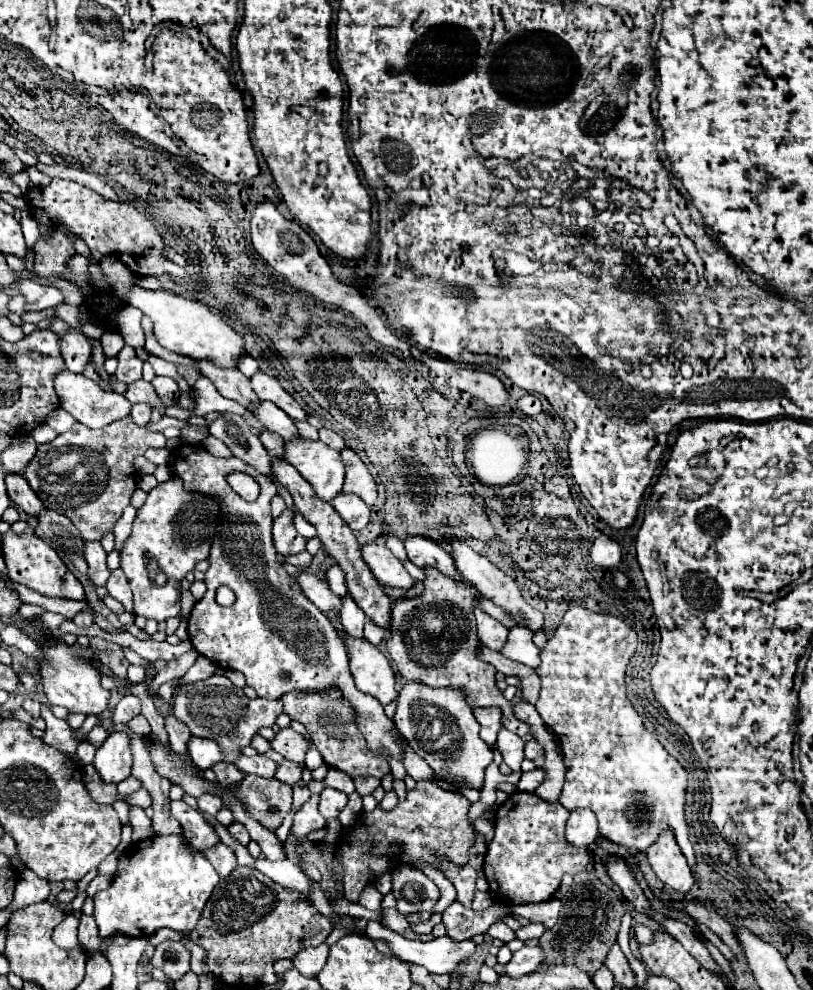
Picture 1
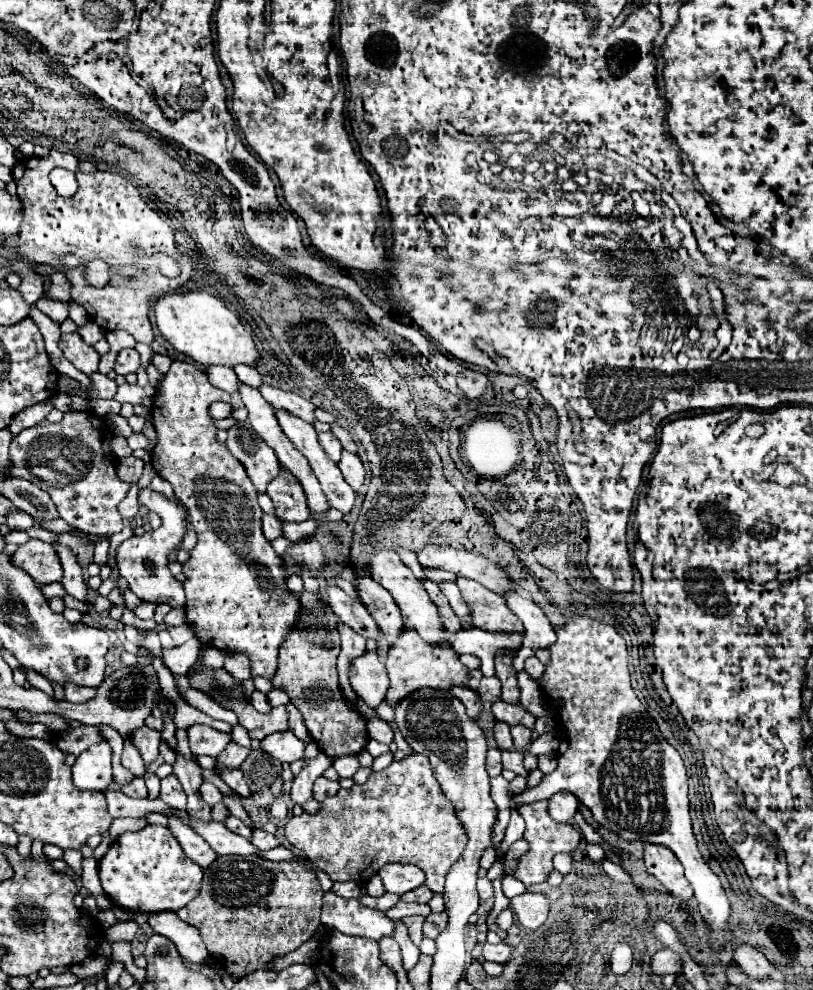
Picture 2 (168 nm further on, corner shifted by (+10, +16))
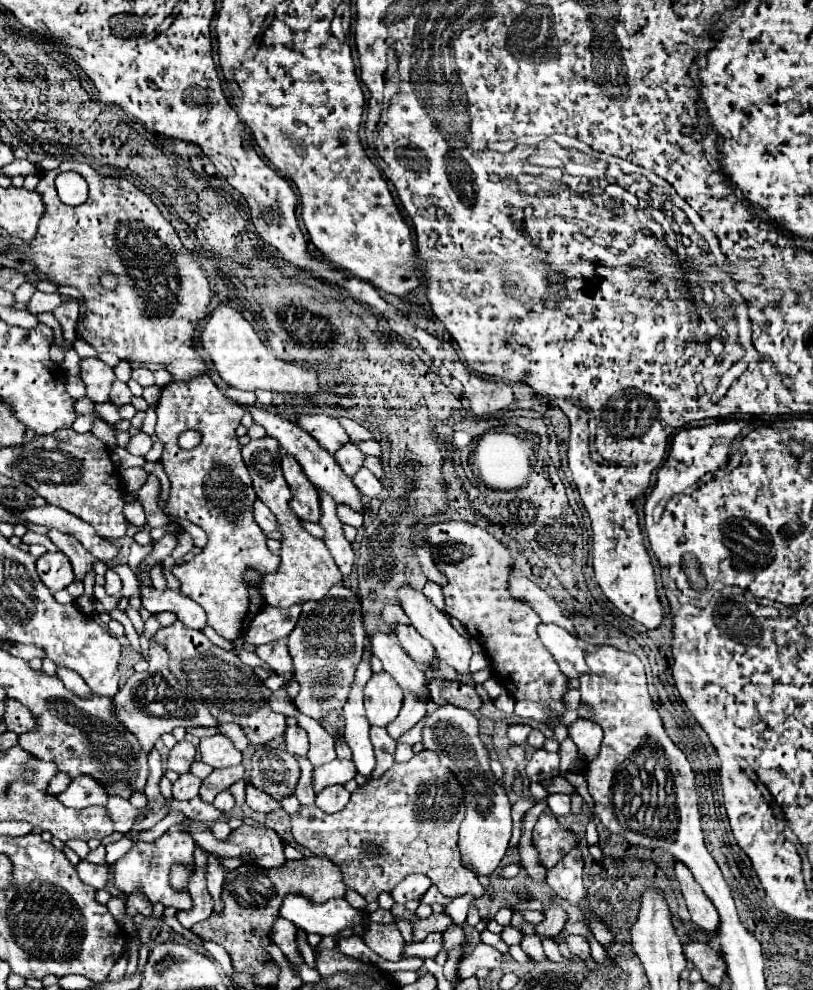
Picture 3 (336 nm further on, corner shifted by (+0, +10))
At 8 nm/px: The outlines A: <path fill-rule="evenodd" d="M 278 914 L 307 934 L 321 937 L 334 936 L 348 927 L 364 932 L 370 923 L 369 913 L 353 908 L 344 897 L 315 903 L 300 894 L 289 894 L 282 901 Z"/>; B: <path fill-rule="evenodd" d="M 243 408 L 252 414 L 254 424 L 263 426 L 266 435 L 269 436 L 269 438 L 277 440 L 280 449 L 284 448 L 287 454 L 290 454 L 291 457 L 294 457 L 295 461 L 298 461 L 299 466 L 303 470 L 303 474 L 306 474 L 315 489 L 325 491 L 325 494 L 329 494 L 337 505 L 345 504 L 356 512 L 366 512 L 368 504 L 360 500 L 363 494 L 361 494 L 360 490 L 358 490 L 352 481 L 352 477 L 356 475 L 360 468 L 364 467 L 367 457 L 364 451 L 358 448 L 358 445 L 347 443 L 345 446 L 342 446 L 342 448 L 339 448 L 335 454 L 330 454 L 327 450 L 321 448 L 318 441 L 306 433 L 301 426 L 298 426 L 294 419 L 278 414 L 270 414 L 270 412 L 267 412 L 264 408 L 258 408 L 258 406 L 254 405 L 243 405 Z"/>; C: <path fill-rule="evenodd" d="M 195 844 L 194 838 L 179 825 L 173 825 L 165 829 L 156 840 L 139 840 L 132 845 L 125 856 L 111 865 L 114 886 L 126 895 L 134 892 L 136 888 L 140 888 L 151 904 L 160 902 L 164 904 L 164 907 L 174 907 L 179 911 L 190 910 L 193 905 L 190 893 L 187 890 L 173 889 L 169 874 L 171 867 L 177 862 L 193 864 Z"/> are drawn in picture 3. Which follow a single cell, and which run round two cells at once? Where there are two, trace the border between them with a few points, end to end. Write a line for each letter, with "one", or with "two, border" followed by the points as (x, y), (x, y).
A: one
B: two, border (333, 454), (337, 465), (351, 479)
C: one

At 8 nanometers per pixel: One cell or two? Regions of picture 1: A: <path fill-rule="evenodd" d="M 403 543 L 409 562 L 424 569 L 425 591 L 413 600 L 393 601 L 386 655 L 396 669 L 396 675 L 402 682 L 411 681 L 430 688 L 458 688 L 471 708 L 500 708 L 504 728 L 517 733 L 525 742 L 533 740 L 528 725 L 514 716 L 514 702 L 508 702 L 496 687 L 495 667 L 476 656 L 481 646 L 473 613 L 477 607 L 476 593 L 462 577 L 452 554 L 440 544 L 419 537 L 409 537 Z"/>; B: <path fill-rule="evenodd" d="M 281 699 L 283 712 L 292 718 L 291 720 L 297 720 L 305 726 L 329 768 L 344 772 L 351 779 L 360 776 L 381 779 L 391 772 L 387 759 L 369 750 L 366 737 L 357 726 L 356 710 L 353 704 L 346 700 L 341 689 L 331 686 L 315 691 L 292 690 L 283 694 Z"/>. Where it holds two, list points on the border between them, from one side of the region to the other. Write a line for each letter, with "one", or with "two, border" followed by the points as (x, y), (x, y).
A: two, border (424, 569), (433, 567), (448, 578), (464, 581)
B: one

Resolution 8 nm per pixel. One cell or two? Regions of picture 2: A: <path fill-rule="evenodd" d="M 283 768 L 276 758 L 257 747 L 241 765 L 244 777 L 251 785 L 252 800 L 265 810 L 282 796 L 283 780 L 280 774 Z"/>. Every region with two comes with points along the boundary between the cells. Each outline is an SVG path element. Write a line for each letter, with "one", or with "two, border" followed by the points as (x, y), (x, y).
A: one

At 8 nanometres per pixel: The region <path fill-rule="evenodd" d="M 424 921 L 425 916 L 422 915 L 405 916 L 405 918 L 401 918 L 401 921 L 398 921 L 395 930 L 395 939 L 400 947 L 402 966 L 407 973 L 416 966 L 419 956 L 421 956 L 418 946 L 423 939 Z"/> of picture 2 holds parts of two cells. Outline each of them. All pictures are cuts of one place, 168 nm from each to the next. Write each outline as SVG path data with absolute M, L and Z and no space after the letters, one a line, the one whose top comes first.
M411 915L401 918L401 922L405 924L407 933L410 935L413 945L416 945L417 947L420 946L423 939L424 921L425 916L422 915Z
M398 921L397 929L395 930L395 939L400 947L402 966L408 973L418 963L421 952L416 945L413 945L412 939L407 933L406 926L401 921Z

